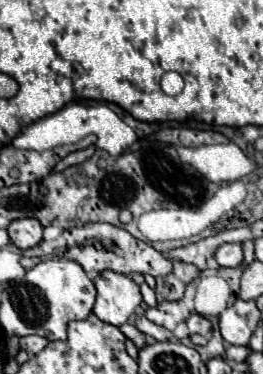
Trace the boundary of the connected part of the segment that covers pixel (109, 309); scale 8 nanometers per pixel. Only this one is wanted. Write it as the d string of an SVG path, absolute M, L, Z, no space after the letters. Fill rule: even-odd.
M105 270L95 278L95 288L97 300L93 312L105 324L125 324L141 304L139 286L129 276Z

